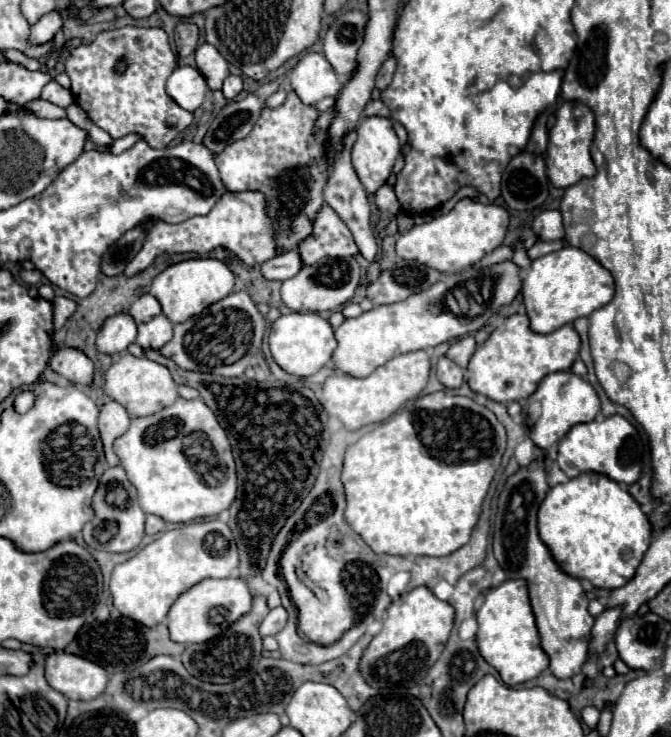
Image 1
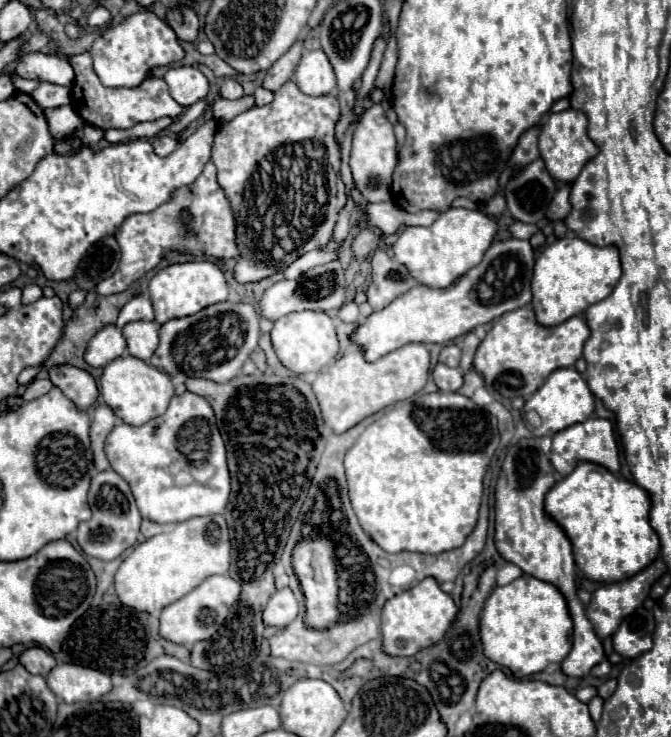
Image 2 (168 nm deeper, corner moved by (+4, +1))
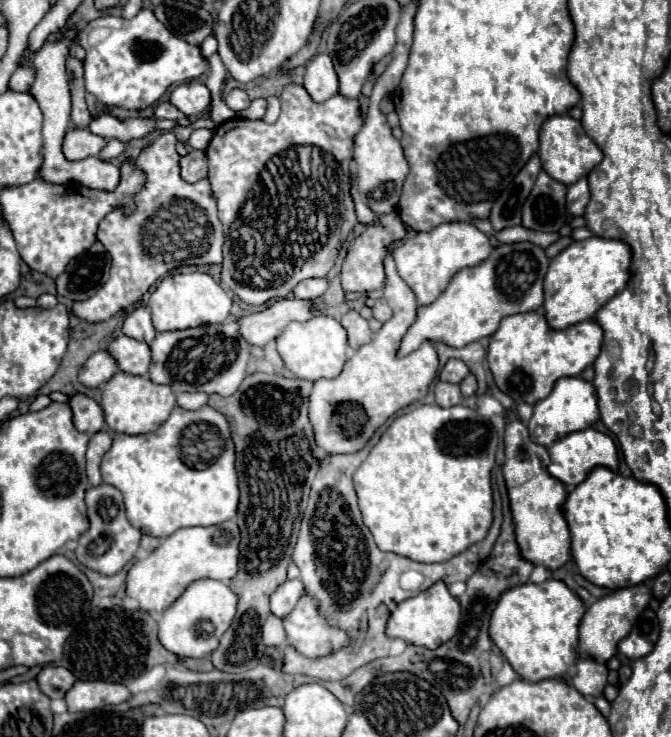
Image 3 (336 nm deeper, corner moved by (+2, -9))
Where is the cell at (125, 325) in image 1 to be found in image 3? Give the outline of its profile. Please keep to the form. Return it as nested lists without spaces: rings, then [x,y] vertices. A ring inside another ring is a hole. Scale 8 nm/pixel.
[[[101,350],[95,352],[79,370],[79,382],[87,388],[97,388],[101,384],[105,384],[113,374],[117,372],[117,364],[115,360],[109,356],[109,352]]]

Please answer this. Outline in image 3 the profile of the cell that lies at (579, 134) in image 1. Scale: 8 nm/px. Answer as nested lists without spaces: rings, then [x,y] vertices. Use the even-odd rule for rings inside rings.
[[[555,114],[549,116],[541,130],[539,130],[539,156],[543,162],[543,170],[549,172],[555,180],[561,180],[561,184],[573,184],[579,178],[587,176],[601,160],[603,152],[597,148],[597,144],[585,134],[583,126],[579,120],[565,116],[565,114]]]

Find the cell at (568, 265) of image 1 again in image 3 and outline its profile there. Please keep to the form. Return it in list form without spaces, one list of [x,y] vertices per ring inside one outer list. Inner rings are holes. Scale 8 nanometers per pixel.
[[[591,236],[581,242],[573,242],[561,254],[551,260],[545,276],[545,318],[551,328],[563,330],[571,324],[591,320],[601,306],[605,306],[615,294],[619,294],[629,280],[631,248],[623,240]]]

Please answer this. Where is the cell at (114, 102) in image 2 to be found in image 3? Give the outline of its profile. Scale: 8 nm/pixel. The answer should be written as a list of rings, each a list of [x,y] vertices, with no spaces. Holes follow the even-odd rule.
[[[161,102],[155,108],[155,118],[169,118],[169,120],[181,120],[183,112],[179,112],[171,102]]]

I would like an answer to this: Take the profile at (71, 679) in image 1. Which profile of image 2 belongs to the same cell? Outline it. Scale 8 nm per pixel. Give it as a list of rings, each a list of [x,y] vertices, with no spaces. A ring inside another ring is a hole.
[[[63,662],[57,664],[51,674],[47,674],[47,684],[51,692],[65,702],[97,700],[111,690],[111,678],[107,674]]]

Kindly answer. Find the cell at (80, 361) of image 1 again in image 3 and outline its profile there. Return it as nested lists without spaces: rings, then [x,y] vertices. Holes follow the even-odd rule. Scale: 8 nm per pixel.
[[[83,394],[71,396],[71,410],[73,410],[75,428],[79,432],[97,434],[105,424],[101,406],[95,400],[91,400],[89,396],[83,396]]]

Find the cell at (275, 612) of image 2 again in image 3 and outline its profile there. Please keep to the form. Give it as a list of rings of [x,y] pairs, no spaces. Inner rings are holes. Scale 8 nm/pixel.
[[[299,578],[285,580],[275,588],[271,596],[271,612],[279,618],[285,618],[295,608],[301,594],[303,594],[303,584]]]

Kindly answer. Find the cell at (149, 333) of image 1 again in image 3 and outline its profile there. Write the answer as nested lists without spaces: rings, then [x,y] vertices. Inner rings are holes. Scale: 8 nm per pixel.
[[[119,336],[109,344],[107,352],[111,354],[111,358],[119,366],[119,370],[125,374],[145,376],[149,370],[151,350],[145,342],[133,340],[129,336]]]

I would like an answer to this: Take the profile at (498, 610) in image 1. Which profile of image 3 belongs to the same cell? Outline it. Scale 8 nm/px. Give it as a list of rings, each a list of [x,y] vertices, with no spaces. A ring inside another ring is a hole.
[[[549,578],[541,584],[521,584],[507,590],[491,616],[489,634],[513,670],[529,682],[563,676],[577,660],[579,622],[585,614],[583,600],[565,586]]]

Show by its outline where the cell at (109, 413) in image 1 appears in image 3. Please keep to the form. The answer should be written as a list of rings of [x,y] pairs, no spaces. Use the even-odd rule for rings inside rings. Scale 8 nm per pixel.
[[[97,432],[91,436],[89,446],[87,446],[87,476],[91,486],[101,484],[101,474],[99,474],[99,464],[103,454],[111,448],[111,434],[107,432]]]

